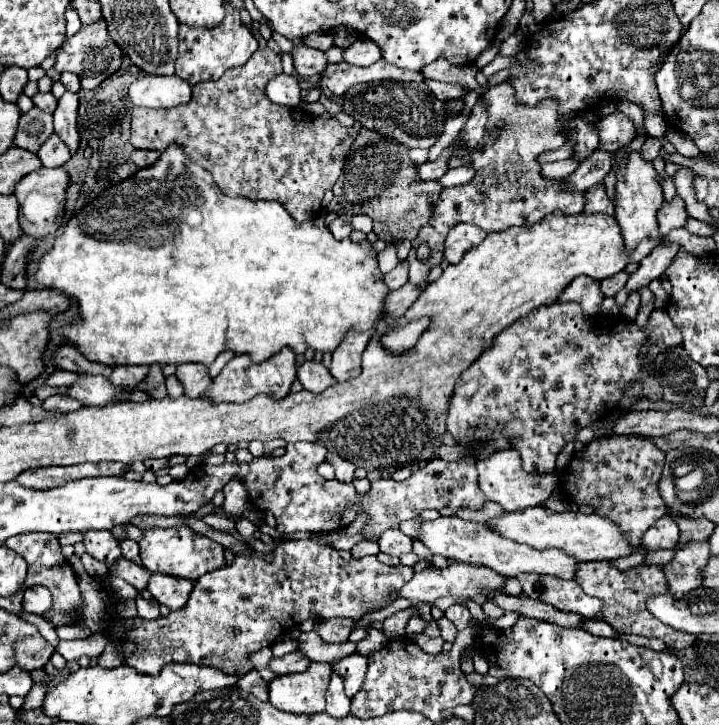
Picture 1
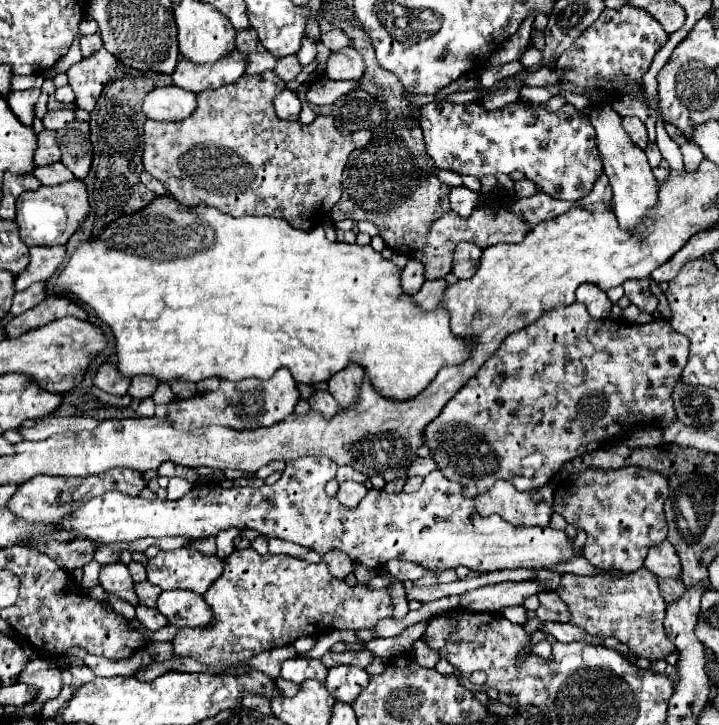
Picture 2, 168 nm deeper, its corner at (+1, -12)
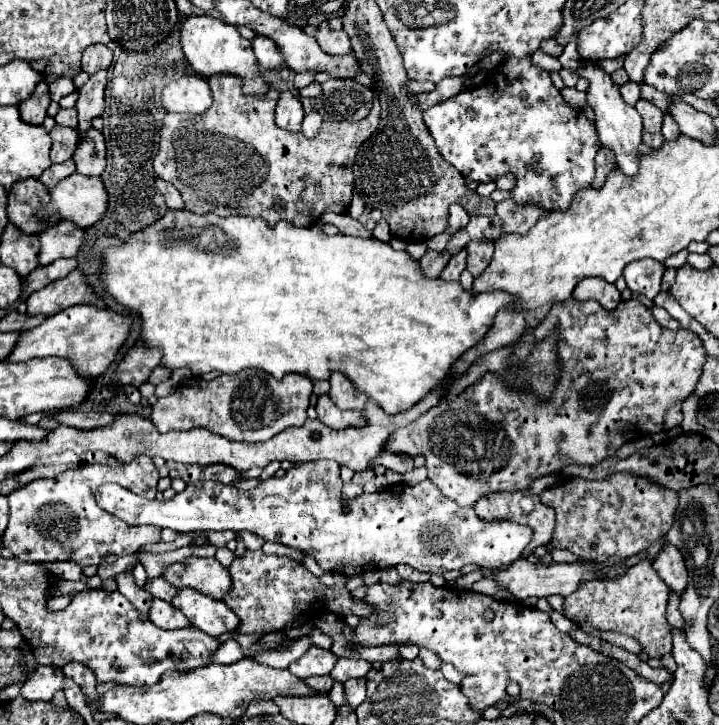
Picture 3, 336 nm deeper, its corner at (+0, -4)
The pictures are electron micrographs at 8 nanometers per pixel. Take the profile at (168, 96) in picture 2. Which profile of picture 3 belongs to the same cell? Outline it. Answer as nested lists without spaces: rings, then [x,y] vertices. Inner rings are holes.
[[[183,76],[161,90],[161,106],[165,112],[203,114],[211,106],[211,90],[201,76]]]

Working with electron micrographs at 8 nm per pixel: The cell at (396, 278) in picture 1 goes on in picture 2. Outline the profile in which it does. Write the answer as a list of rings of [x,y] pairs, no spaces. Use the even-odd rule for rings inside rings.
[[[408,260],[406,268],[402,270],[402,290],[406,294],[416,294],[424,284],[424,264],[420,260]]]

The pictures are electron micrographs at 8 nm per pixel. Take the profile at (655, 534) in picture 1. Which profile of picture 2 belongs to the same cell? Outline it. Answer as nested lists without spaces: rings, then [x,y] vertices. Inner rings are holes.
[[[668,540],[658,544],[656,548],[650,548],[644,566],[660,578],[680,578],[682,572],[680,558],[676,556],[676,550],[672,548],[672,544],[668,544]]]

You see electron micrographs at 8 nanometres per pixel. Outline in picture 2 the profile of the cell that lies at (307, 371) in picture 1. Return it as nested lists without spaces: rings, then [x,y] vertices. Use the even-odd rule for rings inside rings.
[[[316,390],[308,402],[310,402],[310,406],[312,406],[316,412],[320,412],[324,418],[332,418],[332,416],[336,416],[336,414],[340,412],[340,408],[338,408],[338,404],[336,404],[336,400],[332,398],[330,392]]]

